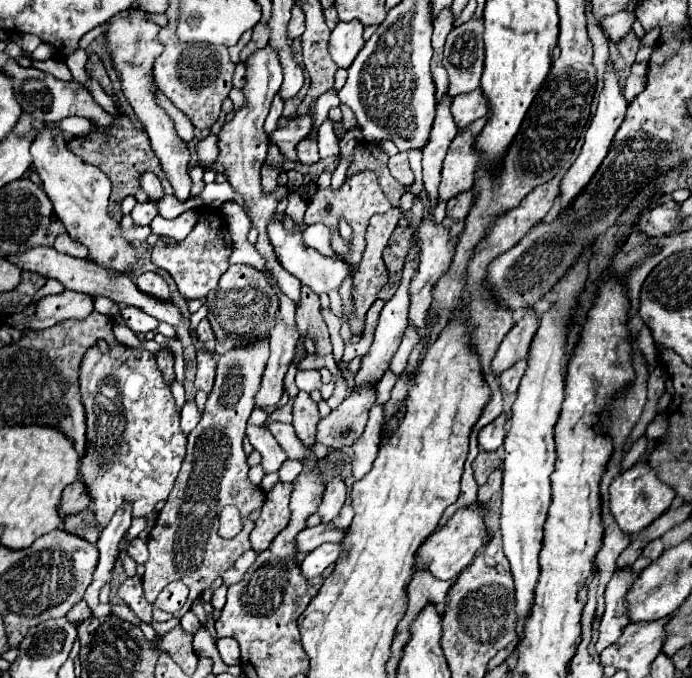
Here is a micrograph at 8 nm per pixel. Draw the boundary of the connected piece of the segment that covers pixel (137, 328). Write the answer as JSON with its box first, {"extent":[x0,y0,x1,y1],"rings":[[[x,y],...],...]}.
{"extent":[122,306,158,334],"rings":[[[126,306],[126,308],[122,308],[122,318],[124,318],[124,322],[126,322],[126,326],[130,328],[130,330],[134,330],[136,334],[138,332],[152,332],[152,330],[156,330],[156,326],[158,326],[158,320],[156,318],[152,318],[152,316],[148,316],[144,310],[140,310],[140,308],[132,308],[132,306]]]}

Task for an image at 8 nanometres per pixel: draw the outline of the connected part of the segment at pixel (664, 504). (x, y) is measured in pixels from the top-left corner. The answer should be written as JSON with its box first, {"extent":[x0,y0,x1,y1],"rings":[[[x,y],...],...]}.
{"extent":[608,462,676,534],"rings":[[[638,462],[630,470],[622,472],[610,484],[608,492],[610,492],[610,512],[616,520],[616,524],[620,526],[620,530],[626,534],[638,534],[640,530],[650,526],[660,514],[664,514],[670,508],[670,504],[676,496],[676,492],[668,484],[664,484],[656,478],[656,472],[646,462]]]}

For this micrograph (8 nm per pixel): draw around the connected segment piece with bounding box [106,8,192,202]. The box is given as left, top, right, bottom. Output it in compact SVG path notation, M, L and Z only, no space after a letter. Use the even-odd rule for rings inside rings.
M130 8L126 12L120 12L116 18L112 18L112 26L106 32L108 44L110 44L110 52L112 52L112 60L114 66L122 78L122 88L126 98L130 100L136 116L142 120L146 134L150 136L152 142L152 150L160 160L160 166L168 178L168 182L174 188L174 196L180 202L186 202L190 198L190 190L192 190L192 180L188 176L188 162L190 162L190 150L186 146L186 142L176 134L174 130L174 122L170 120L170 116L156 104L152 88L150 88L150 78L152 78L152 62L154 58L162 52L160 42L156 40L158 34L158 24L148 22L144 18L144 10L138 8Z

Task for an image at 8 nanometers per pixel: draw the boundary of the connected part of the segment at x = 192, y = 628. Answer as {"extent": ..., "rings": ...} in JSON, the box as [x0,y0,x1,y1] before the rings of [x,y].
{"extent":[180,612,200,634],"rings":[[[186,612],[186,614],[180,618],[180,624],[182,624],[182,628],[184,628],[188,634],[198,632],[198,628],[200,628],[200,622],[198,622],[198,618],[194,616],[194,612]]]}

